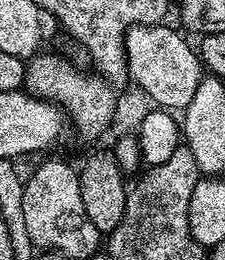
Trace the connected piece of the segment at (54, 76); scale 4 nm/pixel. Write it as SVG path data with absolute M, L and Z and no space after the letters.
M35 55L26 64L25 91L61 109L69 123L70 120L74 123L74 128L80 135L87 136L90 140L96 139L114 120L118 96L114 93L113 86L98 76L85 76L84 73L77 72L68 61L61 60L58 56L42 55Z

